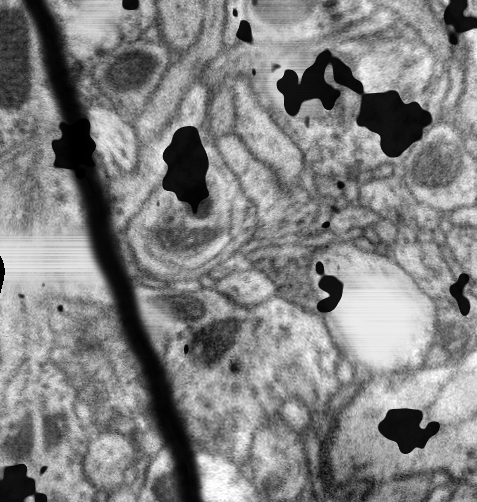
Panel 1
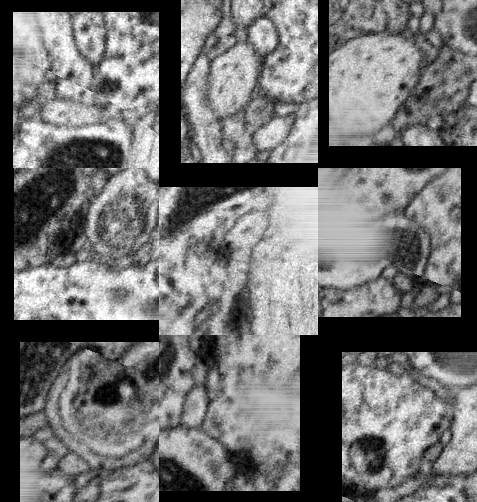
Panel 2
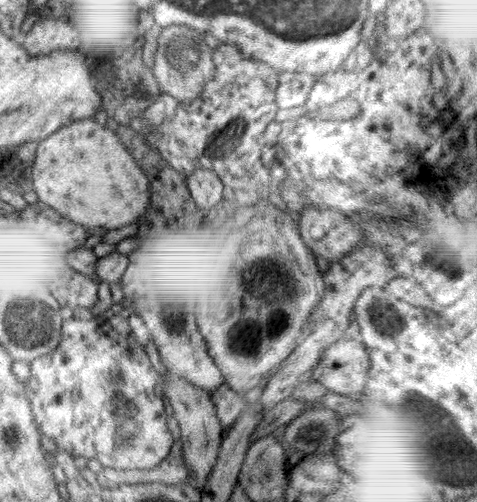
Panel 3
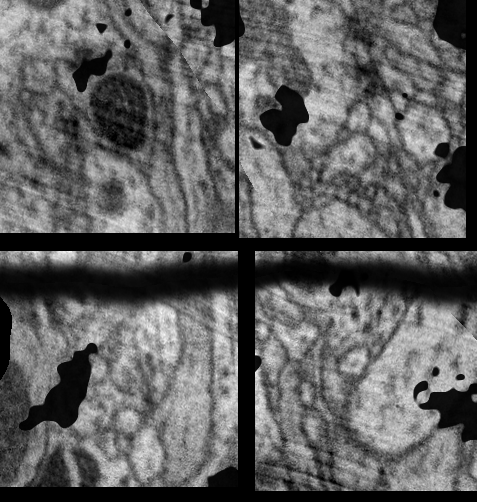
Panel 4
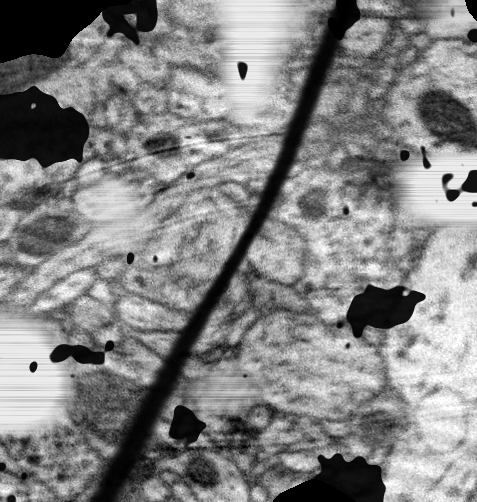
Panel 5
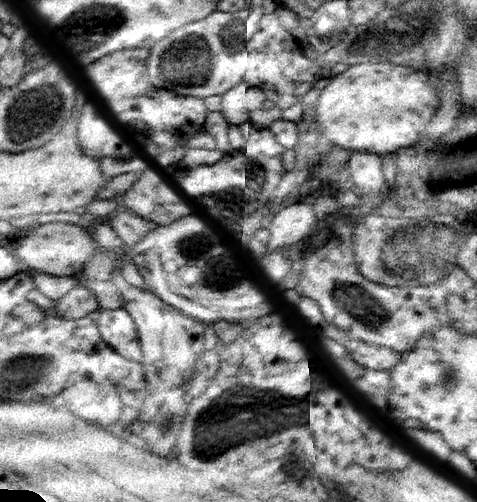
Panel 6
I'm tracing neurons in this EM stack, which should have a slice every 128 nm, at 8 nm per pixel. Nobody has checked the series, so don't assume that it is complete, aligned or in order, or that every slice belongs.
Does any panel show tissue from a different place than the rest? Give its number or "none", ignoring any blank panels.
none

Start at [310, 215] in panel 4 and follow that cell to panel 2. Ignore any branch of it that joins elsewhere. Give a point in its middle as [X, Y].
[363, 83]

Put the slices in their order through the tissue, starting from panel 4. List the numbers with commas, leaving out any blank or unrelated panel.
4, 5, 1, 3, 2, 6

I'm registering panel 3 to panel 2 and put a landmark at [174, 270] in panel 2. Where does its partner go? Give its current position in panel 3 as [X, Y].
[410, 137]

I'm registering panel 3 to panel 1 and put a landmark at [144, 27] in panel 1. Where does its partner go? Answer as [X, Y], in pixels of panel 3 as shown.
[302, 471]

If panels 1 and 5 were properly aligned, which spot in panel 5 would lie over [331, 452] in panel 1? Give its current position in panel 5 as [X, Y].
[444, 277]

